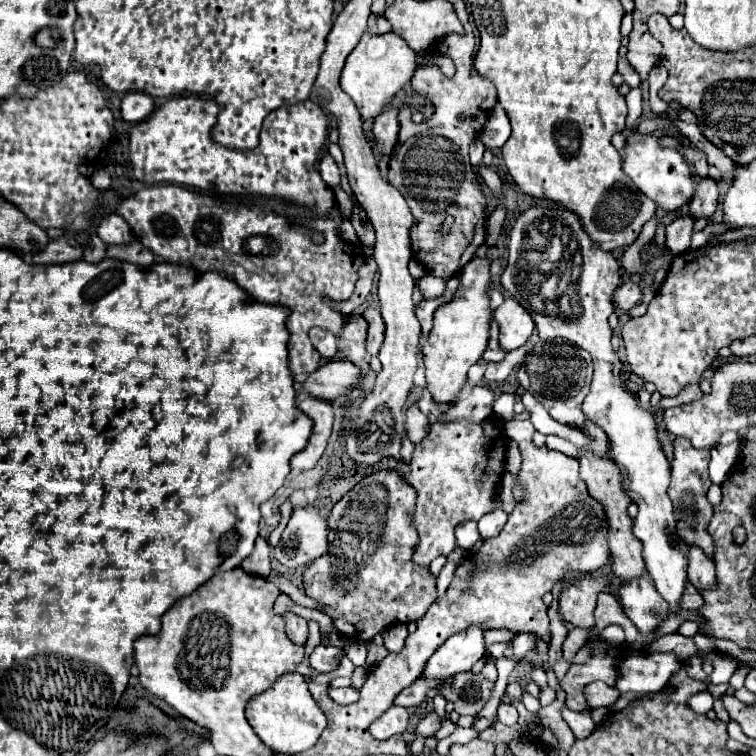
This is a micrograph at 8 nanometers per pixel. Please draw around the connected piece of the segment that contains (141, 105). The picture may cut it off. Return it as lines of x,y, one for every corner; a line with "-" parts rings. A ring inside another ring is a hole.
128,94
122,100
122,118
128,122
146,120
148,114
154,112
154,100
148,94

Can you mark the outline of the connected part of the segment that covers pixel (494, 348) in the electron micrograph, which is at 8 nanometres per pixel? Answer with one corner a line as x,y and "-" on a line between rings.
492,320
492,326
490,326
490,342
488,342
488,350
484,352
484,360
486,362
500,362
500,360
504,360
504,356
506,356
506,352
500,348
500,344
498,344
498,324
496,324
496,320

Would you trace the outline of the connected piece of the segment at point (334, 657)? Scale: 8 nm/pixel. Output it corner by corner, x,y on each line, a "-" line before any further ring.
322,642
314,648
314,652
308,656
310,668
314,672
332,672
340,662
340,648

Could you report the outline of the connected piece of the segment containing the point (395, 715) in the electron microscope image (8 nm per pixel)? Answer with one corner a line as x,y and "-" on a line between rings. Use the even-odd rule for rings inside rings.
392,706
378,720
370,724
370,732
378,740
386,740
394,734
402,734
408,728
408,710
404,706

